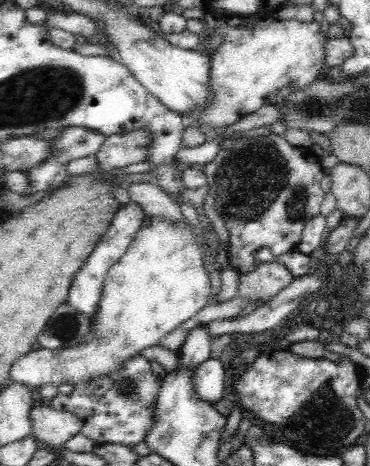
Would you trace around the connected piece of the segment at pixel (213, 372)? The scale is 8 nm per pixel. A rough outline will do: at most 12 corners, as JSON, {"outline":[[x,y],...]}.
{"outline":[[208,359],[191,370],[203,401],[222,399],[224,368]]}

